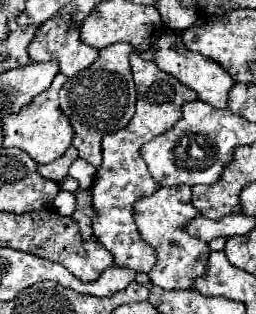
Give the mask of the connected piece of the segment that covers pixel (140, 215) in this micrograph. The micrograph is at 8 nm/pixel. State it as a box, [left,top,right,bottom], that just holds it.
[135,186,209,290]

